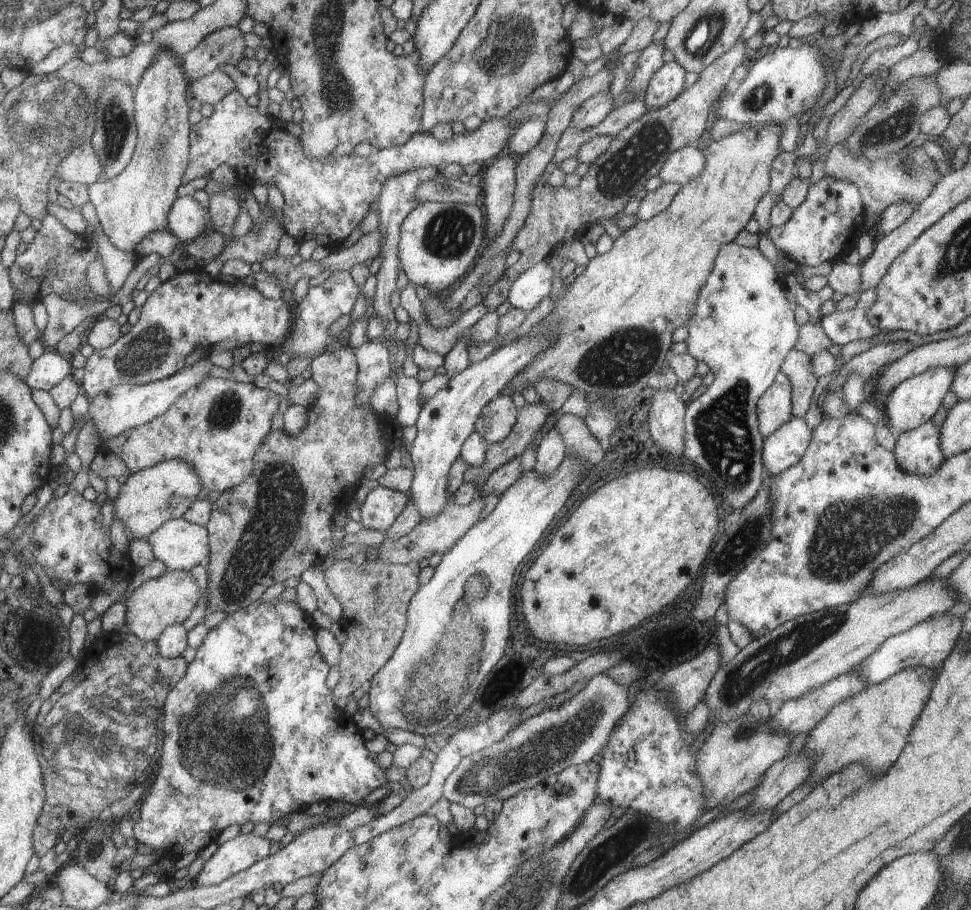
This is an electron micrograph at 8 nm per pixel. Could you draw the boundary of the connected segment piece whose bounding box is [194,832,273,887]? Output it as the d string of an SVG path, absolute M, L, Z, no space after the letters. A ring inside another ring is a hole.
M240 833L234 839L218 845L194 880L196 886L209 887L228 880L270 855L273 844L264 837Z

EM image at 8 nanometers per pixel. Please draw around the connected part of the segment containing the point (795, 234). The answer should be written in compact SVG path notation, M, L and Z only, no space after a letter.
M824 176L812 183L806 200L793 209L793 218L784 226L771 226L765 234L772 240L777 250L782 250L798 266L818 266L822 262L836 262L854 248L856 238L866 229L866 217L860 198L860 189L852 181L836 180L834 176Z

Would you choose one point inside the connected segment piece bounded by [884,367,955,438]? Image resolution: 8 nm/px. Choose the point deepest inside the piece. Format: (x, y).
(913, 403)

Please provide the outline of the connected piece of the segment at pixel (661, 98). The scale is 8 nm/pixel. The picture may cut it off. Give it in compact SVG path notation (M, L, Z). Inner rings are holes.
M675 60L667 62L656 75L650 79L642 99L650 109L659 109L672 102L684 90L686 70Z

